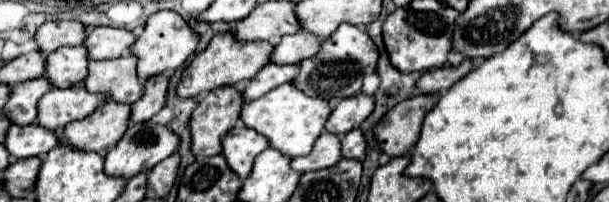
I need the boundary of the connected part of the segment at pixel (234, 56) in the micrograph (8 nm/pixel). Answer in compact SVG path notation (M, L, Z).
M231 31L223 35L215 35L209 43L209 47L199 53L191 65L185 69L179 85L177 85L177 95L179 97L197 97L205 91L211 91L221 85L237 85L241 81L253 79L263 65L271 63L271 51L275 49L271 43L237 43L235 35Z

